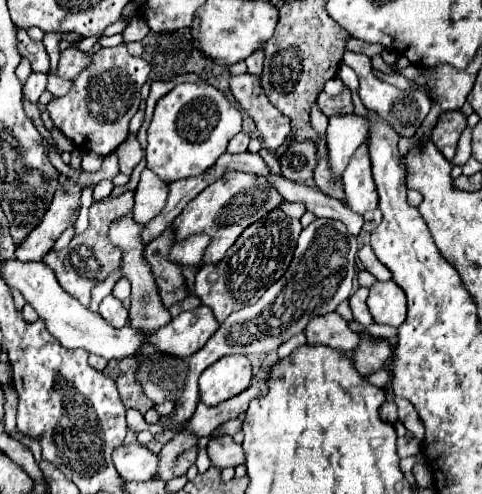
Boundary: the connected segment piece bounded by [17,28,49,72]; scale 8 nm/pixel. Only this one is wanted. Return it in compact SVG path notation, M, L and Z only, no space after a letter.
M17 28L17 48L19 48L19 54L31 62L33 72L49 70L49 56L45 52L43 42L31 40L23 28Z

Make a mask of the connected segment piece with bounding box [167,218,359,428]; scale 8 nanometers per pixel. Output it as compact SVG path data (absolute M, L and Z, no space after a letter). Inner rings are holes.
M317 218L307 228L303 228L287 272L273 286L269 286L255 304L249 304L227 316L227 320L207 340L207 344L189 358L189 378L185 382L185 392L179 398L167 428L183 426L195 412L199 402L197 378L207 366L229 354L263 354L277 350L291 336L303 332L311 318L335 312L335 308L351 296L353 278L357 276L357 250L355 236L349 234L345 224L339 220Z

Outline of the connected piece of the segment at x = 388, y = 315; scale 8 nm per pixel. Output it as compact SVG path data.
M375 282L369 288L367 306L377 324L401 326L407 316L405 292L393 282Z

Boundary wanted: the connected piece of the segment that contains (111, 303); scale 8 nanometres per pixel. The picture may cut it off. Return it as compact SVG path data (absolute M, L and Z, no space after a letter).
M107 296L107 298L101 302L99 314L101 314L113 328L123 328L123 326L129 324L127 308L125 308L123 302L117 300L115 296Z

